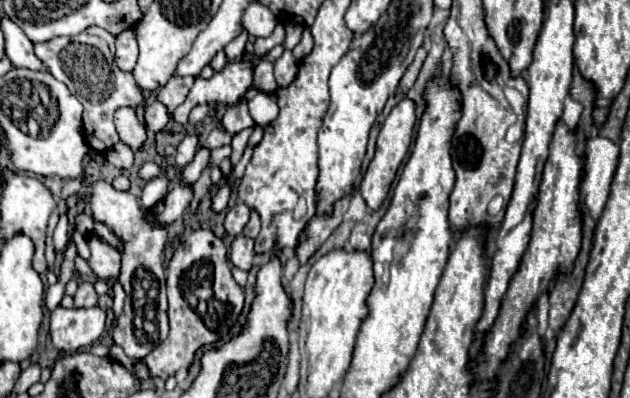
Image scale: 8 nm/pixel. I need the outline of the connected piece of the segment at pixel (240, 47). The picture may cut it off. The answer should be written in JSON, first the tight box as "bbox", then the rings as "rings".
{"bbox":[224,30,248,60],"rings":[[[242,30],[242,32],[224,48],[226,58],[228,58],[228,60],[240,58],[240,56],[244,54],[244,44],[246,44],[246,40],[248,40],[248,34],[246,34],[246,30]]]}

